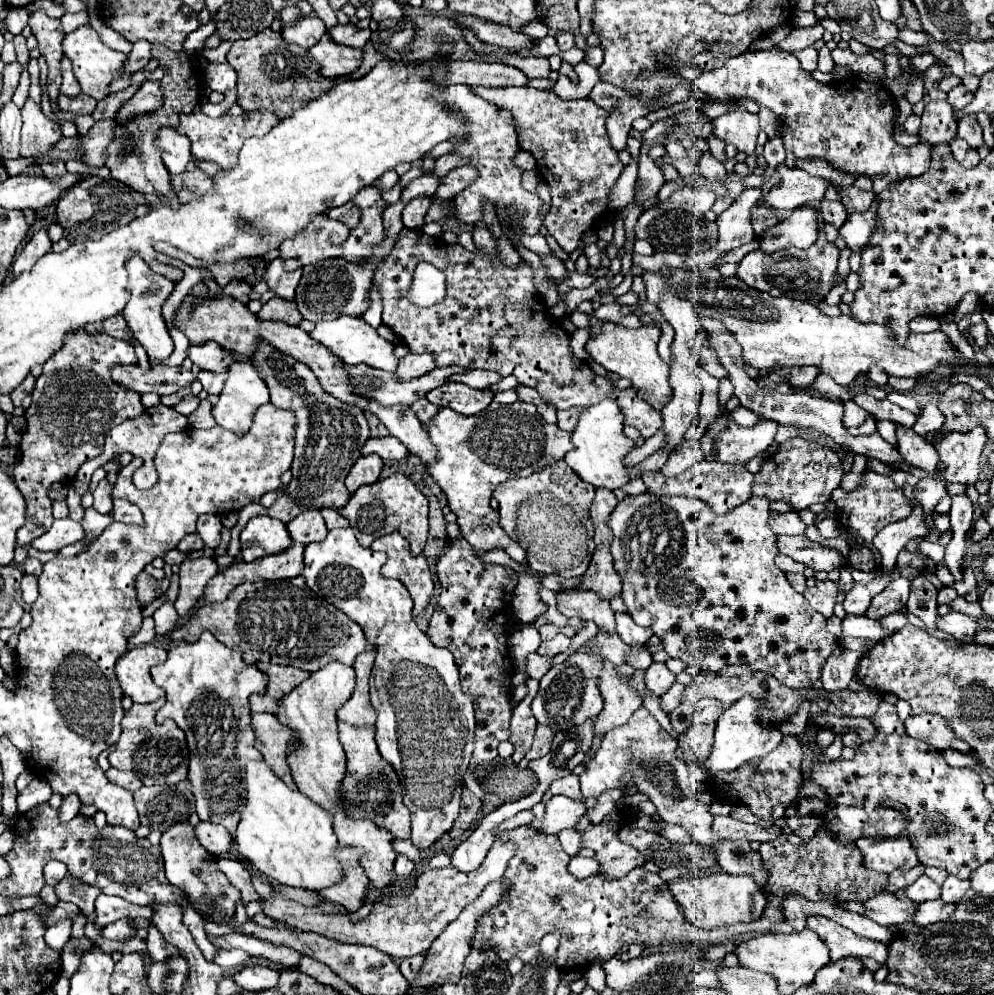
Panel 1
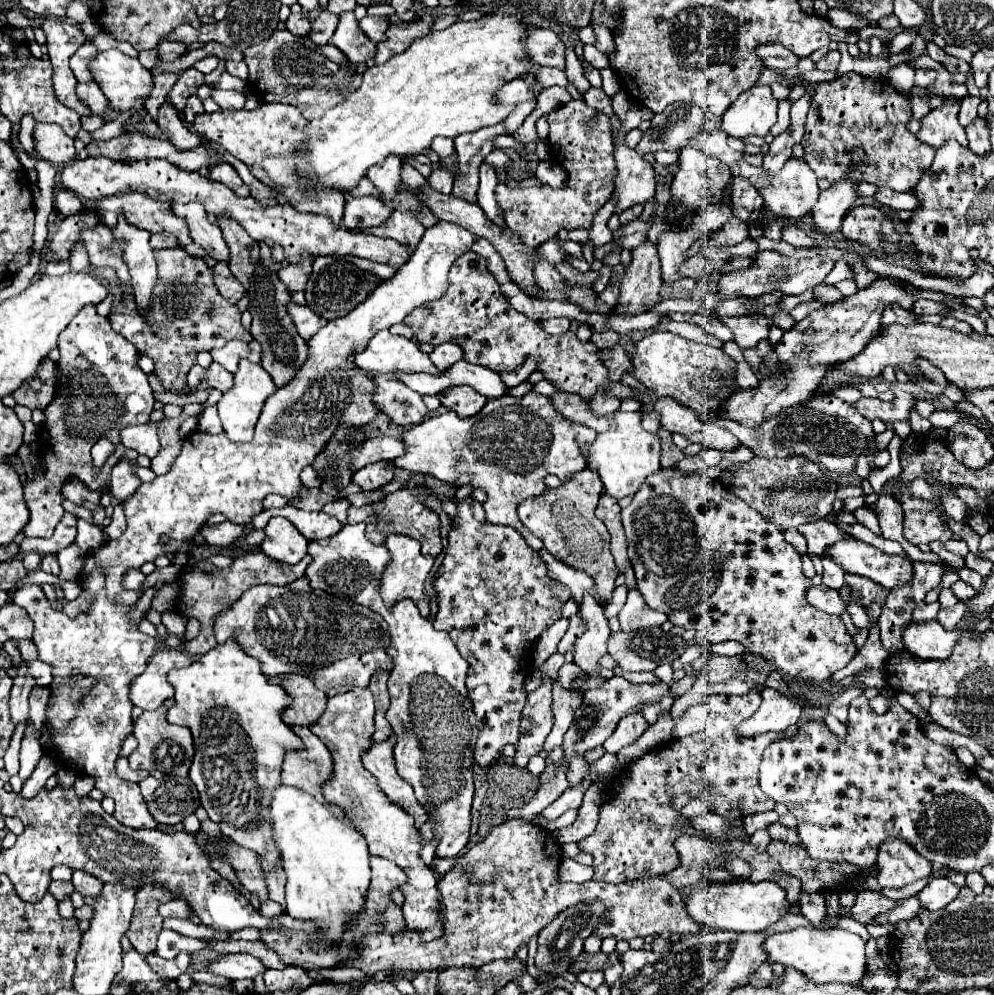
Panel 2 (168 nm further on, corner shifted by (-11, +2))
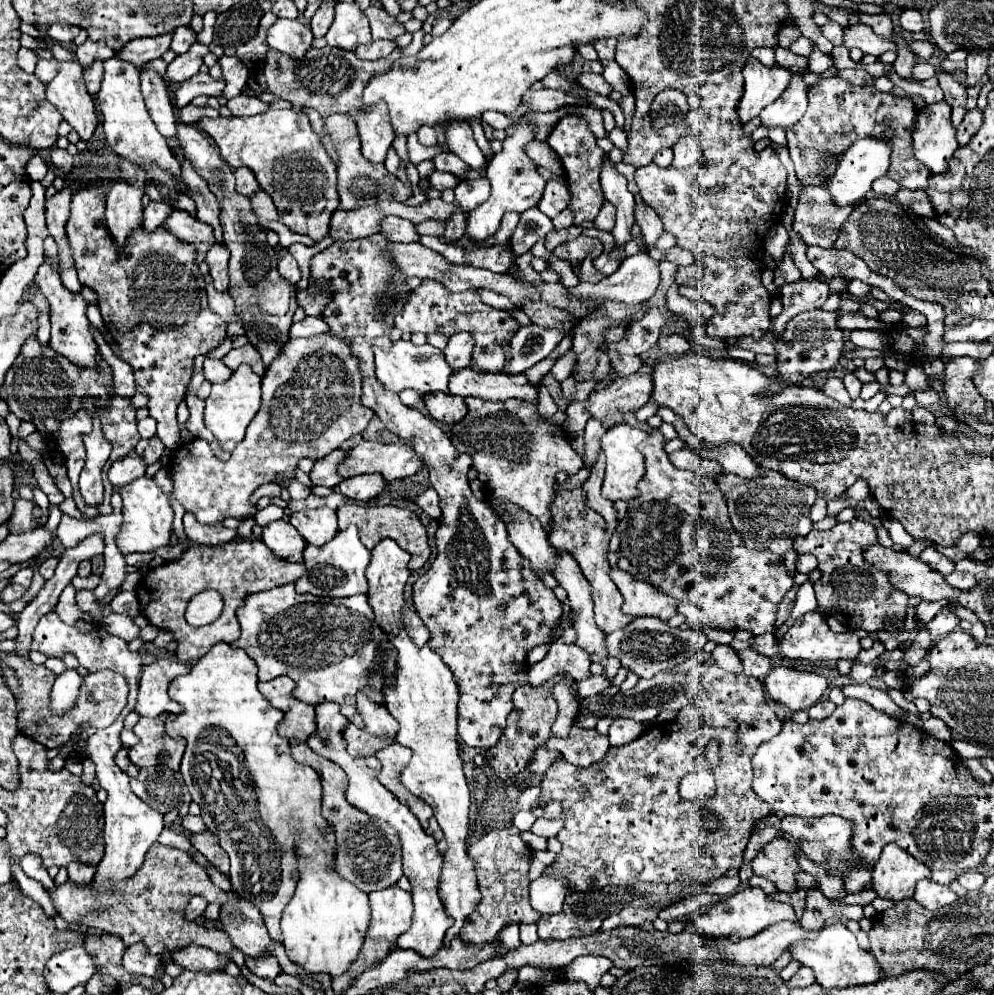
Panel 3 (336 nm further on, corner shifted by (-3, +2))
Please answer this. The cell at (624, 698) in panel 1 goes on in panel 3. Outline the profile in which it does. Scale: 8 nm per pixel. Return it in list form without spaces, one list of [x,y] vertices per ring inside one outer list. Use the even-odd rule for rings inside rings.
[[[613,719],[607,737],[613,747],[619,747],[619,745],[627,745],[627,743],[635,741],[639,737],[639,733],[643,733],[643,729],[645,727],[633,719]]]

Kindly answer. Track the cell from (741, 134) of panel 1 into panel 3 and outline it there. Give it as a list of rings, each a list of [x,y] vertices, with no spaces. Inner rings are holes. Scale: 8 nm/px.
[[[753,57],[743,67],[743,75],[745,75],[745,93],[739,103],[739,117],[743,123],[757,117],[763,107],[779,99],[791,81],[791,69],[779,63],[767,67]]]

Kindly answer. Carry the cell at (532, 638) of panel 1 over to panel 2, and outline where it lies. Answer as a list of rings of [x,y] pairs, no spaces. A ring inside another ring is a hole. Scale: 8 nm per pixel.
[[[541,673],[543,683],[533,693],[527,695],[527,703],[523,707],[521,717],[521,737],[517,743],[517,753],[513,763],[519,767],[527,767],[529,759],[543,749],[543,741],[551,733],[553,713],[551,713],[551,679]]]

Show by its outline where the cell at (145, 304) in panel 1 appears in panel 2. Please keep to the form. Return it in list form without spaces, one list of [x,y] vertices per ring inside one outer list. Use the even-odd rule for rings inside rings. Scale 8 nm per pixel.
[[[119,219],[117,227],[113,229],[115,239],[125,239],[123,249],[123,261],[129,267],[133,293],[137,309],[143,313],[147,325],[155,329],[155,321],[151,319],[151,307],[153,307],[153,289],[157,281],[157,261],[153,257],[153,249],[149,247],[149,231],[137,229],[123,219]]]

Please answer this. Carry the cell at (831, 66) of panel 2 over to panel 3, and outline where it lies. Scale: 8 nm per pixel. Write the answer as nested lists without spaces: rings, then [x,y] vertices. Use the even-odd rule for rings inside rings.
[[[777,47],[775,49],[775,55],[777,55],[777,63],[781,61],[783,65],[787,65],[787,67],[791,67],[791,71],[795,73],[797,69],[801,69],[803,65],[807,65],[807,57],[801,57],[801,55],[795,55],[795,53],[791,53],[791,51],[785,51],[783,47]]]

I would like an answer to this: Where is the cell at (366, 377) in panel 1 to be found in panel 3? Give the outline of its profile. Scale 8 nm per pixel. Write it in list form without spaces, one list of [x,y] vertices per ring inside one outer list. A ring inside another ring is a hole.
[[[461,369],[449,379],[451,395],[461,397],[481,397],[485,401],[507,401],[507,399],[523,399],[539,403],[539,389],[531,385],[525,373],[519,377],[507,377],[503,371],[499,373],[475,373],[473,369]]]

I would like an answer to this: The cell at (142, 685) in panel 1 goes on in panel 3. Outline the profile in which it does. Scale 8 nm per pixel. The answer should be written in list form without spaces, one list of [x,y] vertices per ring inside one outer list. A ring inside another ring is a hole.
[[[173,657],[157,659],[155,663],[147,665],[141,673],[139,681],[139,699],[135,705],[135,711],[145,717],[157,717],[161,713],[181,713],[181,705],[173,701],[167,693],[169,683],[189,673],[191,667],[187,663],[181,663]]]

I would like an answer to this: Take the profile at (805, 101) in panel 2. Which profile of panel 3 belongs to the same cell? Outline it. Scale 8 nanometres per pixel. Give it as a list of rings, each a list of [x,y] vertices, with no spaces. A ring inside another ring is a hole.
[[[939,71],[937,73],[937,79],[939,79],[939,87],[943,89],[945,93],[945,101],[953,107],[953,115],[951,115],[951,123],[955,127],[959,127],[959,123],[963,121],[963,115],[965,115],[965,101],[967,101],[967,93],[965,93],[965,87],[961,87],[951,75]]]

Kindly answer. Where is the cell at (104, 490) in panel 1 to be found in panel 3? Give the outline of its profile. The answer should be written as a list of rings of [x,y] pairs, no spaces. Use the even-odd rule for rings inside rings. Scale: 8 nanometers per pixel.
[[[133,449],[129,455],[125,455],[123,459],[117,459],[111,465],[107,477],[109,477],[109,481],[111,481],[113,487],[125,487],[131,481],[143,477],[145,469],[147,469],[147,465],[143,461],[143,455],[135,453],[135,449]]]

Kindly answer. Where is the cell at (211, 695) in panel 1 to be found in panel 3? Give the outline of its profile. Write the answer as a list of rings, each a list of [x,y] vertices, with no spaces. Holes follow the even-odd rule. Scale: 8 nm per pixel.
[[[229,643],[213,645],[211,651],[195,663],[191,673],[171,683],[169,695],[183,705],[183,713],[167,721],[165,729],[167,735],[187,741],[181,761],[183,781],[189,787],[193,803],[201,805],[201,817],[207,829],[219,837],[219,845],[231,859],[231,891],[251,901],[261,911],[271,939],[281,941],[281,913],[295,895],[295,881],[299,879],[297,841],[317,841],[327,857],[331,857],[331,865],[335,865],[335,835],[321,815],[321,779],[311,767],[293,761],[289,741],[281,739],[277,733],[283,711],[271,707],[257,689],[257,665],[243,649],[233,649]]]

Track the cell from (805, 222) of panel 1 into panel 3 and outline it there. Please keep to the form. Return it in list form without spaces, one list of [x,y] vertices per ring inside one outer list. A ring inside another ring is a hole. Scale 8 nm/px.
[[[863,137],[859,141],[855,141],[849,151],[843,155],[833,179],[827,185],[827,191],[833,195],[835,203],[839,207],[845,205],[853,205],[855,201],[863,201],[869,191],[871,191],[871,183],[879,177],[887,175],[887,169],[891,165],[891,141],[889,139],[877,139],[877,137]]]

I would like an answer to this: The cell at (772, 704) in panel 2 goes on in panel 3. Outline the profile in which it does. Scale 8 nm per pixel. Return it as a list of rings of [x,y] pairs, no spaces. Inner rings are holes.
[[[773,667],[763,681],[771,699],[789,711],[813,707],[829,689],[829,681],[817,673],[805,673],[789,667]]]

